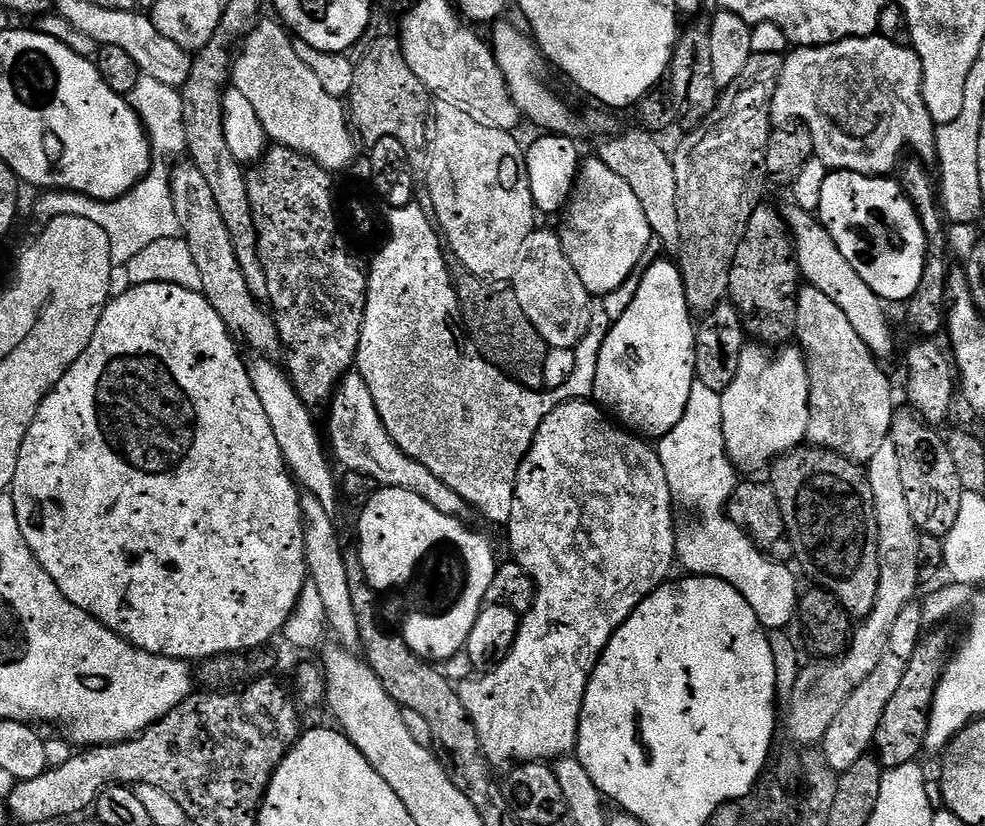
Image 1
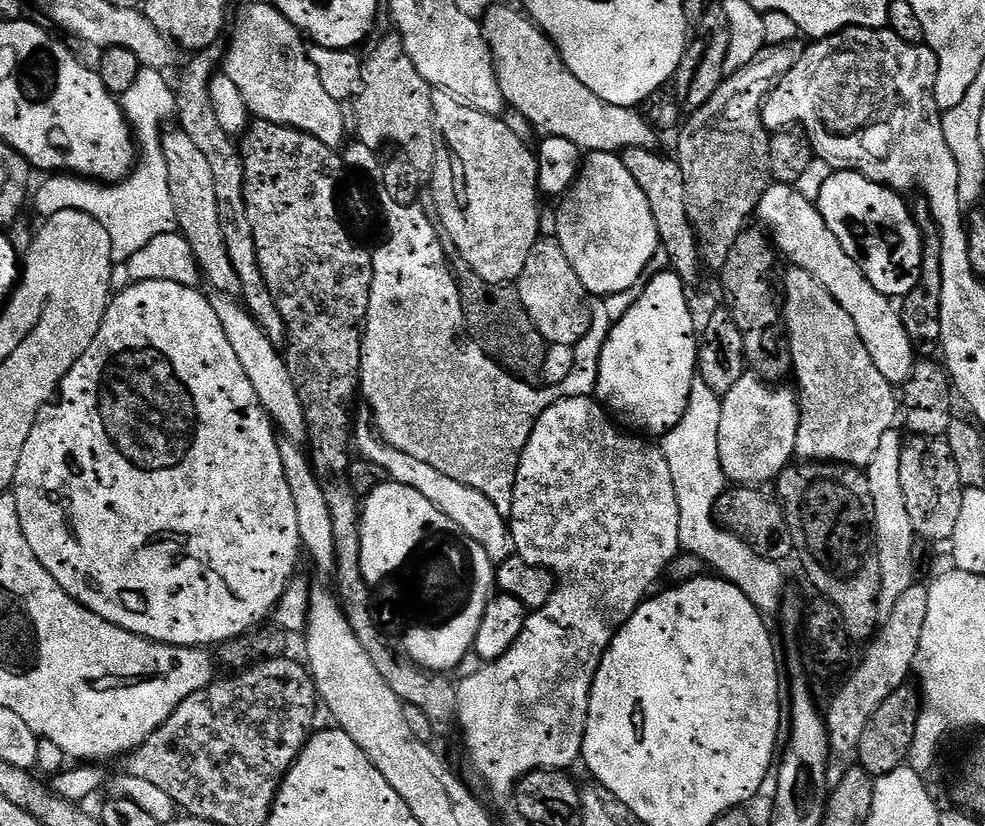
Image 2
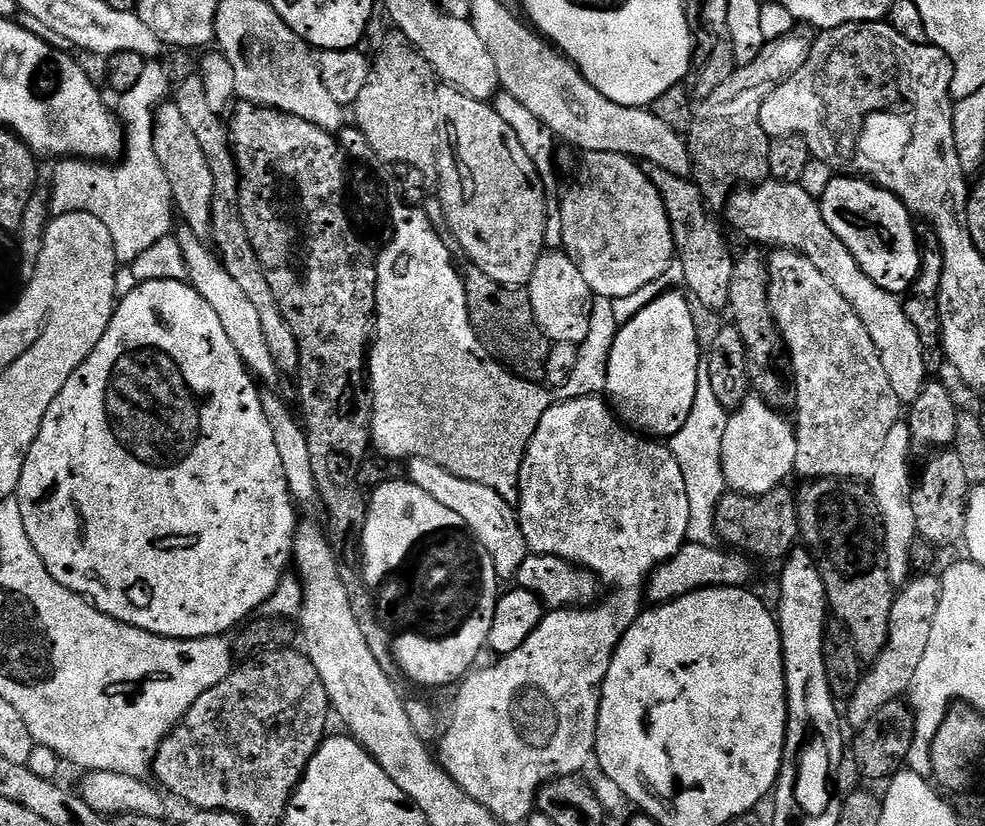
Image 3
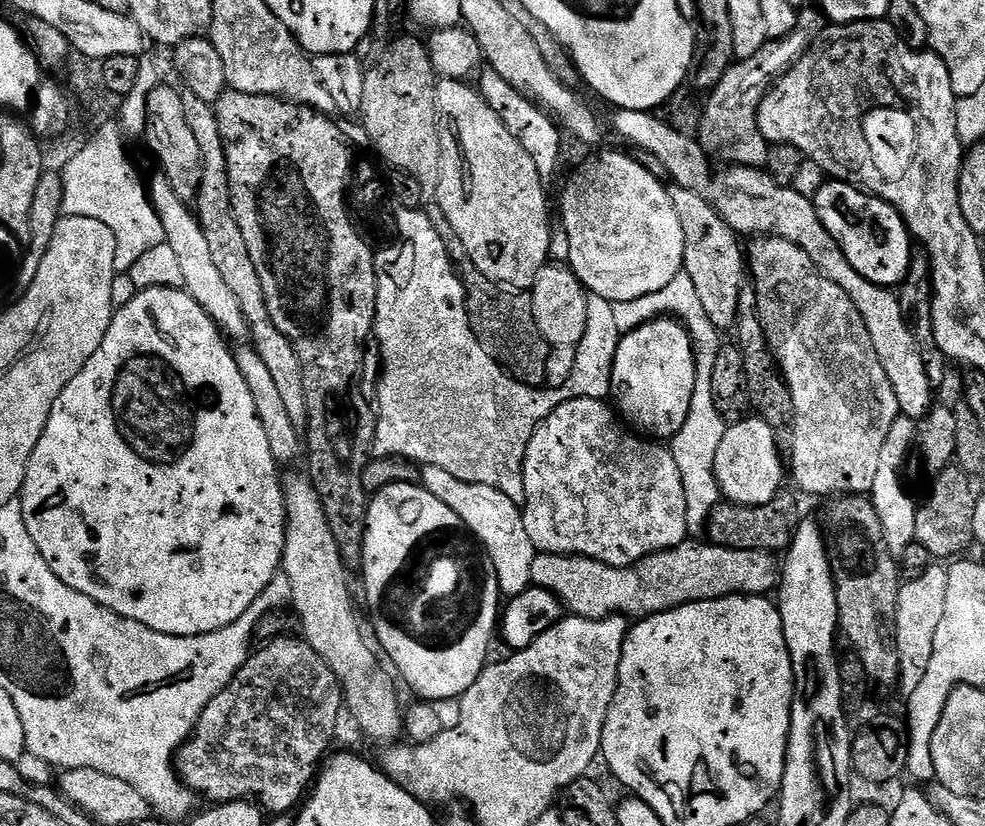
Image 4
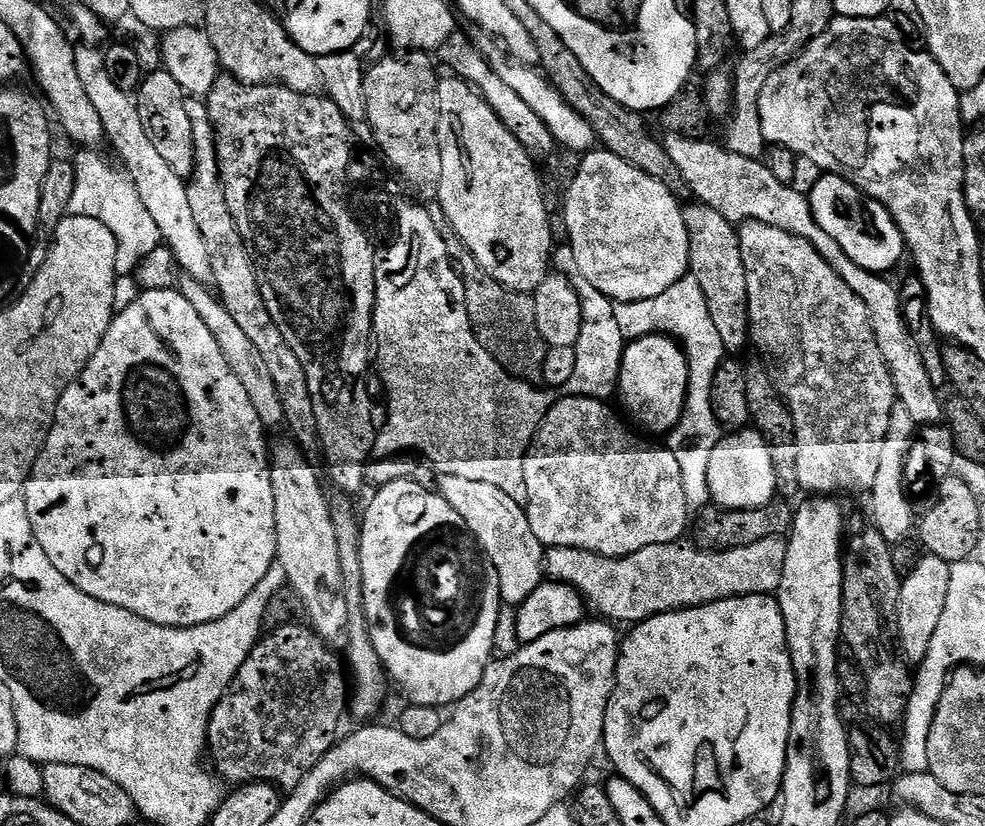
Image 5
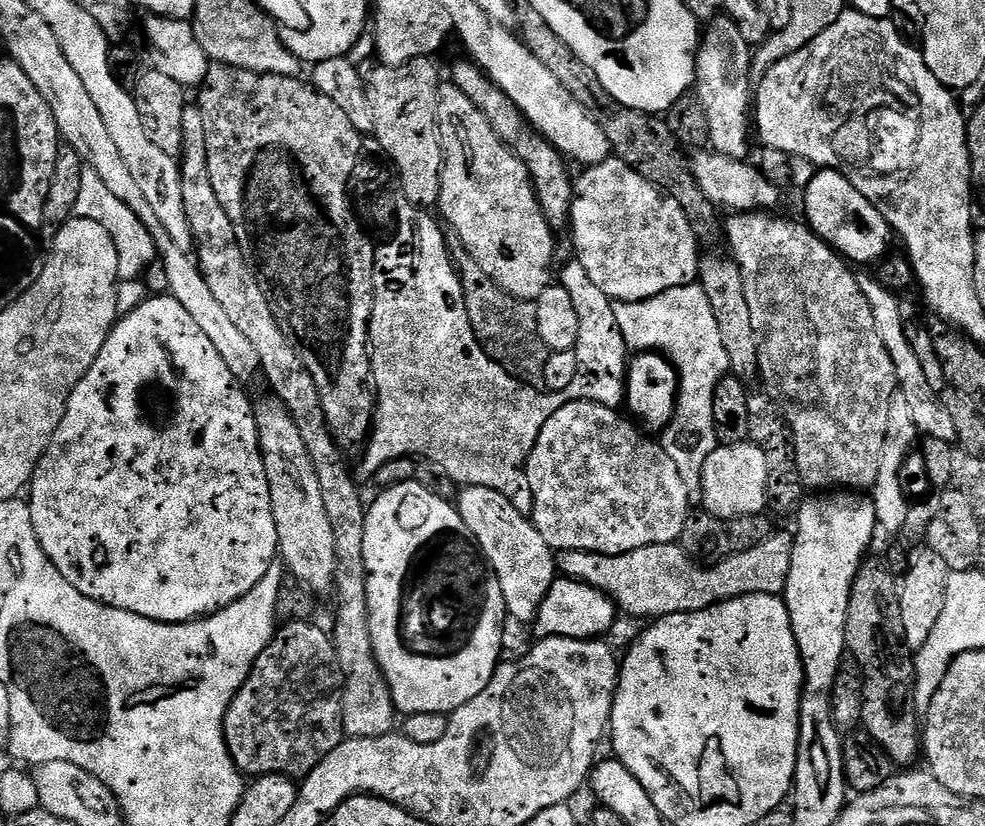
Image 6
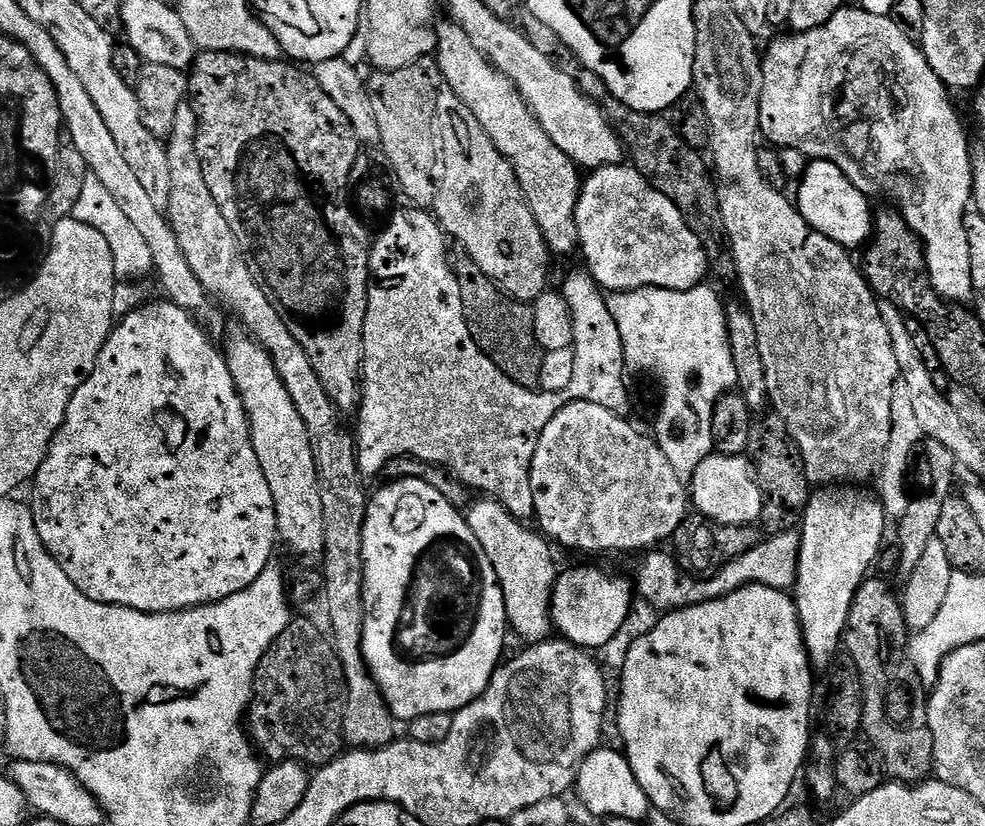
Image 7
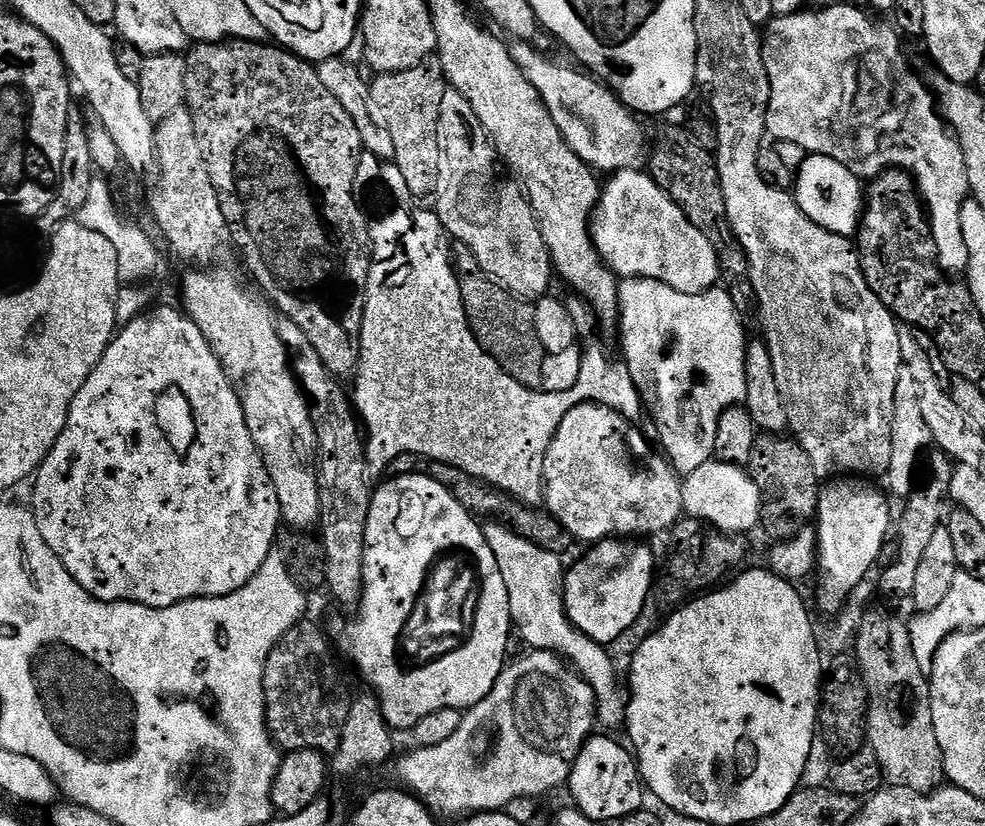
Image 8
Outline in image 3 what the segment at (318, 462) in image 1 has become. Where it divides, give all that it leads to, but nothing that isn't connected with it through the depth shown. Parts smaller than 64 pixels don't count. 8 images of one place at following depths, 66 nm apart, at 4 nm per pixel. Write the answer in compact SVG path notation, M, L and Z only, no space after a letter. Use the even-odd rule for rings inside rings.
M185 227L179 229L178 239L182 246L182 258L186 258L187 283L191 284L194 290L198 290L198 294L202 294L202 298L206 298L206 302L214 309L214 314L218 314L218 319L221 320L226 335L234 345L234 350L238 350L242 362L248 367L253 377L260 382L265 380L268 383L265 385L272 386L272 383L278 379L278 373L274 358L270 355L270 349L266 347L266 338L258 319L258 310L250 303L250 298L246 298L242 286L238 286L238 282L234 282L234 278L226 274L219 257L205 241L200 240Z

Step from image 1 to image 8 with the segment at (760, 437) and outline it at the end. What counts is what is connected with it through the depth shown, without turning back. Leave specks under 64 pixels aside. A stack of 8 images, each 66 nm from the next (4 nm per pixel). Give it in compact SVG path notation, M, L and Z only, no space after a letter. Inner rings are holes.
M713 458L698 466L682 480L684 512L693 520L703 521L725 534L748 534L760 522L760 495L751 476L741 465L721 464Z

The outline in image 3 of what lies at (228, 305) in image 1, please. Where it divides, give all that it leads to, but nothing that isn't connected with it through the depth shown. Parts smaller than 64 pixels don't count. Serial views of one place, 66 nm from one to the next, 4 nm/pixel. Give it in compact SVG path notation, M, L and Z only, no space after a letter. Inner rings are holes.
M165 102L154 114L154 154L158 154L158 162L162 162L162 170L166 170L166 182L170 182L172 202L175 211L196 237L207 241L212 235L212 198L214 194L214 174L210 174L210 166L202 146L198 146L198 138L194 138L194 130L190 130L186 118L175 102Z

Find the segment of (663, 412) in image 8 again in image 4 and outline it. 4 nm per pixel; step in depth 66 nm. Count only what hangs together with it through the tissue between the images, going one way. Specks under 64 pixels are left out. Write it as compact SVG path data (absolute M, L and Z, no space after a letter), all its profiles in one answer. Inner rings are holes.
M680 272L674 280L662 286L654 294L646 294L642 298L634 298L630 302L613 304L615 321L621 334L633 332L638 326L648 324L652 320L672 317L684 325L692 340L692 352L696 355L696 385L694 398L690 402L690 414L686 418L686 426L677 436L673 436L670 447L674 454L674 462L678 462L678 470L682 474L682 490L686 490L686 518L689 533L703 529L708 522L712 507L721 503L722 493L716 477L714 458L718 458L718 446L722 446L722 438L726 422L722 414L718 414L718 406L714 406L712 379L714 378L714 358L718 358L718 350L722 346L721 329L710 322L702 301L698 298L698 290L690 279L690 274Z

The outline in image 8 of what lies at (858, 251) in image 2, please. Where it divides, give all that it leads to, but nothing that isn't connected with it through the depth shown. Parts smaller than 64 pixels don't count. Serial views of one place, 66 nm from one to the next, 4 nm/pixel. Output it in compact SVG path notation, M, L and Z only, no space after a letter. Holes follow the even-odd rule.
M805 155L802 166L794 176L794 195L796 204L802 210L802 214L806 214L806 218L810 218L810 222L839 236L855 237L862 215L862 180L850 170L846 170L846 166L842 162L834 162L834 158L825 156Z

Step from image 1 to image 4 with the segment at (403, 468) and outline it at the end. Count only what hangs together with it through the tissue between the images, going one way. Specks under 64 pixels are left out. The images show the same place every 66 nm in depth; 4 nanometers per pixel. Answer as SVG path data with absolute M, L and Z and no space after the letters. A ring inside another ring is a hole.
M433 464L423 465L422 487L434 494L438 502L446 502L446 506L458 514L461 525L484 549L496 571L501 597L511 598L529 588L532 584L530 566L534 566L534 558L538 553L534 542L530 542L530 534L526 534L521 505L510 502L502 490L474 482L462 482L462 478L454 478L454 474Z

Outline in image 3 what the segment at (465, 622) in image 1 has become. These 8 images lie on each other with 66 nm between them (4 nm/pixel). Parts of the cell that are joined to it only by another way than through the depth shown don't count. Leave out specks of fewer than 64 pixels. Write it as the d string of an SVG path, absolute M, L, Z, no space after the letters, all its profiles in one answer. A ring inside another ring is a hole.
M407 478L384 481L371 493L368 500L368 517L364 527L362 545L362 575L364 583L375 586L381 578L386 578L398 566L401 557L409 552L409 547L433 528L451 526L460 519L454 510L446 510L442 502L434 502L426 490L418 490ZM479 544L470 546L467 554L468 556L480 556L480 560L484 560L484 564L468 564L468 568L472 568L472 576L476 576L476 592L480 592L479 616L475 616L467 628L464 628L464 631L455 633L443 644L427 643L412 637L408 639L395 637L394 640L394 651L399 671L405 672L414 683L421 684L424 688L444 688L447 684L454 683L455 680L456 683L463 681L464 677L473 671L474 665L477 663L475 660L479 658L480 651L485 651L488 642L490 622L494 618L498 599L498 591L496 592L498 577L490 554L486 554L486 550Z

